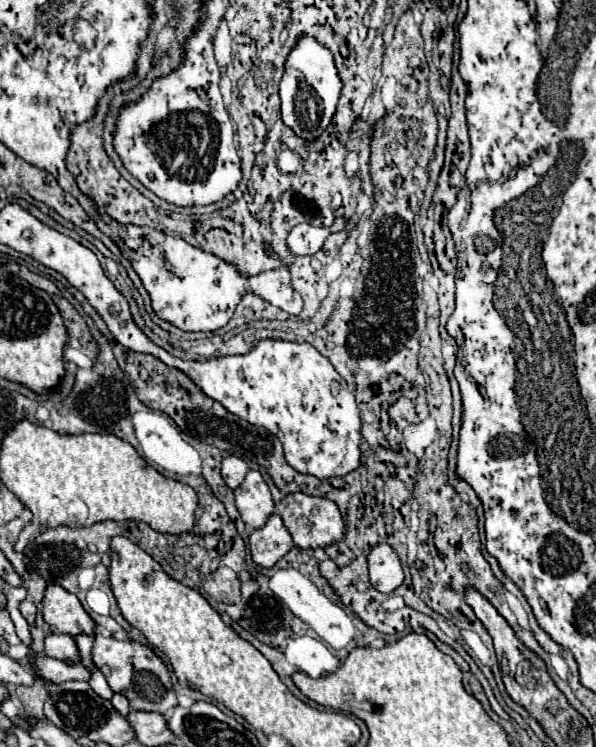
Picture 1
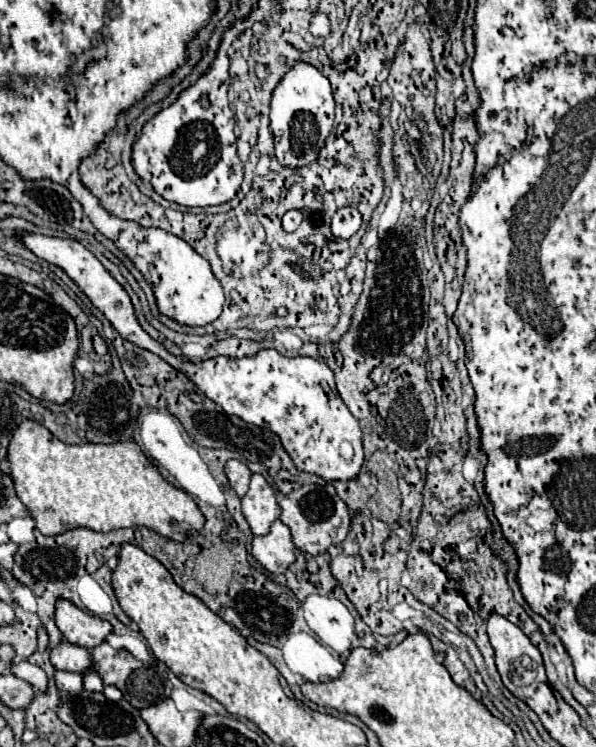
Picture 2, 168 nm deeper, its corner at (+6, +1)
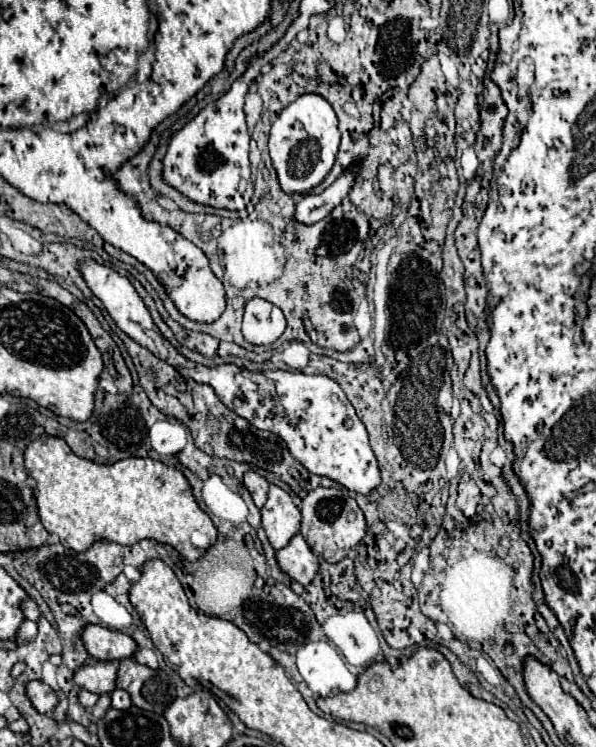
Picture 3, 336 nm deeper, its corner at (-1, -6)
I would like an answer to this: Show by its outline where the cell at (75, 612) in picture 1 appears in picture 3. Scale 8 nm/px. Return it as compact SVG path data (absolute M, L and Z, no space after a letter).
M101 625L85 627L83 643L89 655L97 661L121 661L133 657L137 651L137 643L129 635Z

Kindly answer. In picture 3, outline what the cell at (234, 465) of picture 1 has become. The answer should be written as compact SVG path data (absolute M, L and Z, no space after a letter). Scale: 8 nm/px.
M247 471L245 477L243 477L243 483L247 487L247 491L251 493L255 505L261 509L267 501L267 493L269 493L269 481L265 477L261 477L259 473L255 471Z

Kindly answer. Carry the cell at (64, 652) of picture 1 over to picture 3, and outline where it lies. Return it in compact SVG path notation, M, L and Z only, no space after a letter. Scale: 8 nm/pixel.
M91 661L85 667L81 667L81 671L77 671L75 683L91 693L103 695L115 691L115 677L117 677L117 667L113 663Z

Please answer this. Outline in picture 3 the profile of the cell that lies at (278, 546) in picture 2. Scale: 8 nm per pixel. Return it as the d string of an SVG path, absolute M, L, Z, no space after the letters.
M299 533L289 541L287 547L277 551L277 561L279 561L279 567L301 585L309 585L319 571L317 555Z

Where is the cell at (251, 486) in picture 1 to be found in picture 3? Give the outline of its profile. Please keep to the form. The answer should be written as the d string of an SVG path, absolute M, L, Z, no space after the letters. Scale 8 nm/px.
M269 487L269 499L261 509L263 529L275 549L283 549L301 527L301 511L293 503L293 497L277 487Z

